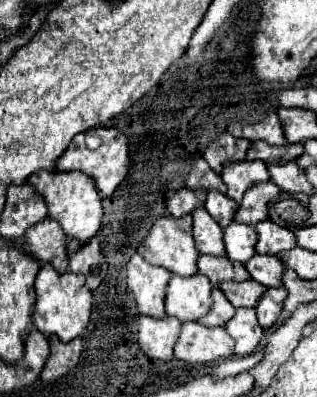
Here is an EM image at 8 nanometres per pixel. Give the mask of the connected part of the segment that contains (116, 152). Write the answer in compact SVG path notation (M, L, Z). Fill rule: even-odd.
M90 129L86 133L76 135L76 139L72 139L72 143L68 145L68 149L64 151L64 155L56 161L56 169L58 171L80 171L88 177L94 179L94 185L100 193L100 197L110 197L114 193L114 189L122 183L122 179L128 173L128 165L130 165L130 157L128 157L128 139L126 135L122 135L116 129ZM86 135L96 135L102 139L102 145L98 149L88 149L84 139Z

